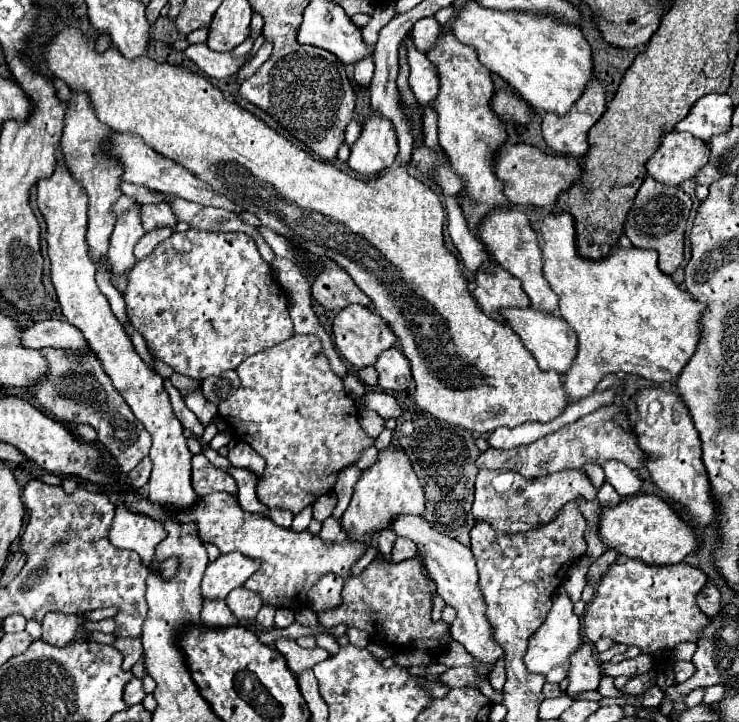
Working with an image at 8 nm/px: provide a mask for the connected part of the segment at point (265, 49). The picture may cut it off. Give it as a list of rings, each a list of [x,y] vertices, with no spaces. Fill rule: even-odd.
[[[266,41],[260,49],[258,49],[258,53],[254,55],[254,59],[248,63],[248,65],[244,65],[244,69],[240,69],[240,73],[238,73],[238,79],[248,79],[268,57],[270,57],[270,53],[272,53],[272,41]]]

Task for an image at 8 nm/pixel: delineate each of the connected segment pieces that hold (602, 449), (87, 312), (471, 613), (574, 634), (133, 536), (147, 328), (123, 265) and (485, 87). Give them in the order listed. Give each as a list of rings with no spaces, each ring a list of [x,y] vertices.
[[[616,403],[602,405],[594,413],[584,415],[578,421],[564,425],[562,429],[558,429],[550,435],[544,435],[530,445],[508,449],[508,451],[488,449],[476,459],[476,467],[478,469],[518,471],[522,477],[528,477],[528,479],[542,477],[542,475],[556,473],[556,471],[564,471],[564,469],[584,471],[586,463],[596,463],[602,467],[610,459],[622,461],[630,469],[642,469],[644,467],[644,453],[640,453],[636,437],[632,437],[632,433],[620,429],[620,423],[616,421],[616,417],[612,417],[612,413],[616,413]]]
[[[58,161],[52,177],[36,183],[38,187],[38,209],[46,221],[46,241],[48,257],[52,263],[52,283],[56,287],[58,303],[64,317],[74,325],[90,343],[90,349],[96,353],[104,371],[108,373],[114,389],[124,397],[132,413],[140,419],[146,431],[152,435],[150,459],[154,463],[152,477],[148,483],[148,495],[152,501],[162,503],[170,509],[188,509],[196,503],[196,493],[192,489],[192,453],[188,451],[182,423],[176,419],[168,393],[164,389],[164,379],[150,371],[150,367],[134,351],[130,337],[126,335],[122,323],[114,317],[108,299],[96,285],[96,269],[88,257],[86,245],[86,213],[88,197],[78,181],[74,181],[64,161]]]
[[[406,515],[406,517],[396,517],[396,521],[392,523],[392,531],[400,537],[408,537],[412,539],[418,549],[424,555],[424,565],[430,573],[430,577],[436,583],[436,593],[458,611],[458,617],[454,619],[454,623],[450,625],[450,633],[452,639],[462,643],[468,653],[474,657],[474,661],[494,669],[496,663],[504,657],[502,647],[498,645],[498,641],[494,639],[492,633],[492,625],[486,617],[486,609],[484,609],[484,597],[478,589],[478,571],[476,571],[476,559],[470,551],[470,547],[460,545],[458,541],[454,541],[448,535],[442,535],[434,529],[430,529],[430,525],[426,523],[424,517],[416,517],[416,515]]]
[[[560,587],[552,595],[552,609],[550,609],[544,625],[530,637],[528,651],[524,655],[526,669],[530,673],[542,673],[546,677],[546,681],[550,681],[550,683],[560,683],[568,675],[568,669],[570,669],[568,655],[572,655],[576,649],[580,649],[580,645],[582,645],[580,619],[572,611],[572,601],[570,601],[566,589]]]
[[[118,501],[116,517],[110,529],[112,545],[116,545],[118,549],[136,551],[148,569],[158,571],[162,577],[174,577],[178,569],[176,557],[164,561],[158,561],[154,557],[154,549],[164,537],[166,537],[166,529],[160,521],[140,513],[132,513],[126,509],[122,501]]]
[[[188,229],[184,233],[174,231],[152,255],[134,265],[124,299],[128,319],[144,335],[150,351],[166,361],[176,373],[198,381],[236,369],[246,357],[294,335],[292,319],[288,315],[288,297],[272,277],[270,265],[262,261],[254,239],[246,233],[212,233],[198,229]]]
[[[138,203],[132,205],[130,209],[126,209],[118,217],[116,227],[112,231],[108,257],[110,257],[116,273],[122,273],[136,263],[132,251],[134,251],[134,245],[138,243],[138,239],[146,233],[142,227],[142,221],[140,221],[140,209],[142,209],[142,205],[138,205]]]
[[[440,33],[436,45],[426,51],[426,57],[438,71],[440,91],[432,103],[438,113],[438,141],[448,153],[452,169],[464,179],[462,203],[468,225],[476,225],[494,207],[510,205],[504,197],[504,185],[494,175],[494,155],[496,149],[506,141],[506,127],[498,121],[490,109],[490,97],[494,85],[490,71],[478,61],[476,49],[460,43],[452,33]]]

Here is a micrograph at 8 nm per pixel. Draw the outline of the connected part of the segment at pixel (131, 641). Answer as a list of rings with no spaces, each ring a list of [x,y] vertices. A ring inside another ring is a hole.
[[[116,637],[114,647],[124,657],[124,661],[122,661],[124,671],[130,671],[132,665],[142,657],[142,645],[140,645],[140,639],[136,639],[136,637]]]

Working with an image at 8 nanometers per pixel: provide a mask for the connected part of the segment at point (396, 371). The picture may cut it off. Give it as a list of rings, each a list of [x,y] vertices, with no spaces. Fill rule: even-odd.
[[[396,347],[382,353],[374,367],[376,367],[378,375],[380,375],[378,385],[384,391],[406,391],[410,387],[410,383],[412,383],[408,359]]]

